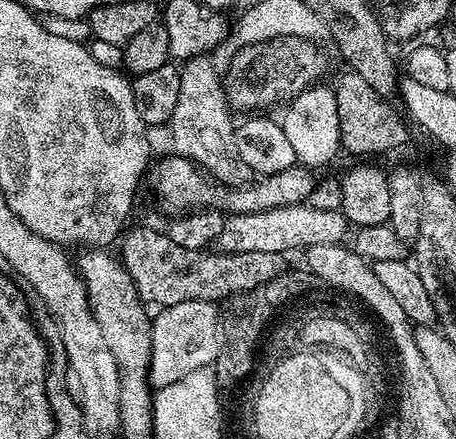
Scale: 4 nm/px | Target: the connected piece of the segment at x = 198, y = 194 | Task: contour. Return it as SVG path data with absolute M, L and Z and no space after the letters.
M176 155L168 156L163 158L158 165L156 162L152 166L151 177L153 173L153 193L157 196L162 211L173 213L169 215L184 215L198 207L212 207L234 214L254 213L288 205L304 205L308 202L315 184L315 177L309 174L312 172L300 164L295 164L287 171L271 173L254 180L252 183L229 188L217 184L208 173L202 173L194 161Z

